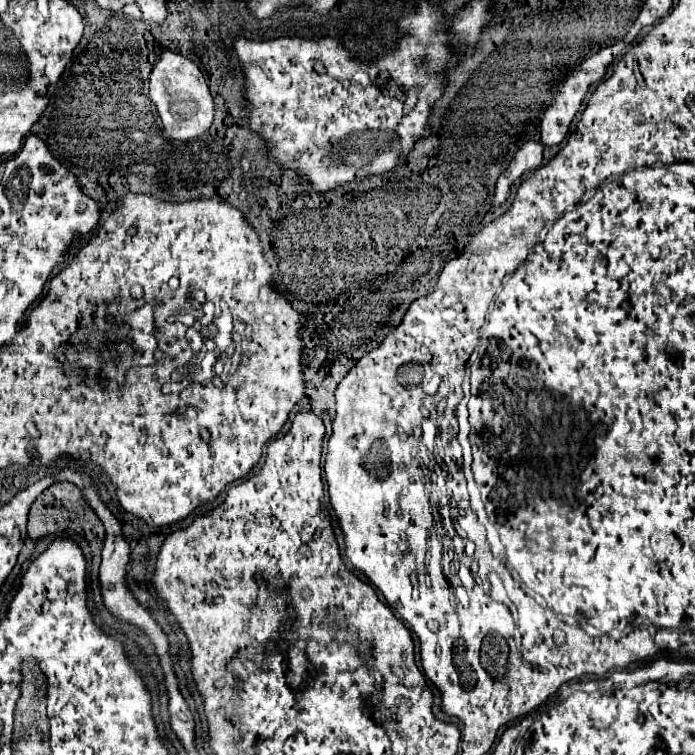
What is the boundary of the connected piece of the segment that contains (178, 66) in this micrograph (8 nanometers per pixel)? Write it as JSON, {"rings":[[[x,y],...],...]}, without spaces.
{"rings":[[[164,48],[150,74],[150,98],[158,108],[164,130],[174,140],[192,140],[210,130],[214,122],[214,102],[202,70],[182,54]]]}

